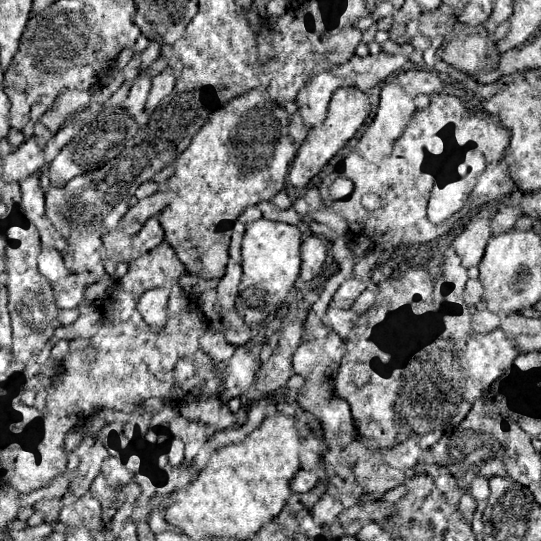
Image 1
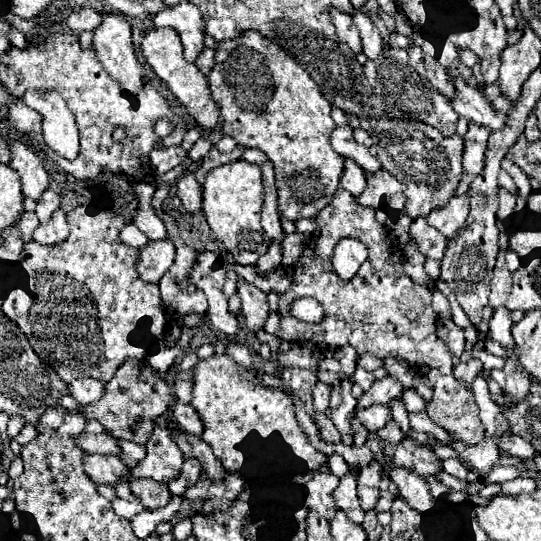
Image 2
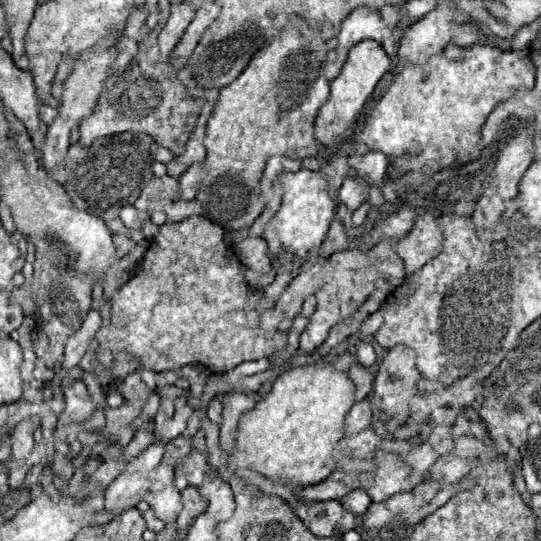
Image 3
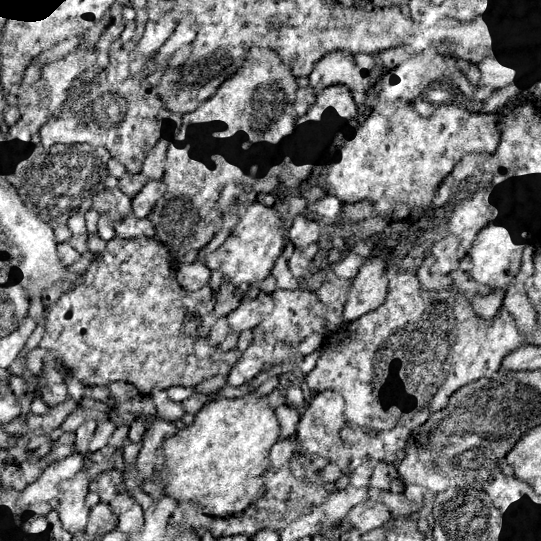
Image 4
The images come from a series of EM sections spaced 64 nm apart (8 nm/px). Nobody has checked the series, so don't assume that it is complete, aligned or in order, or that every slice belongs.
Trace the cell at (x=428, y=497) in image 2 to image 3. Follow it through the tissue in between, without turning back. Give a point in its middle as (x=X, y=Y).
(x=130, y=485)

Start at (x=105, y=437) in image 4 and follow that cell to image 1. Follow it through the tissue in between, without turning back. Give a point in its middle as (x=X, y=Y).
(x=112, y=470)

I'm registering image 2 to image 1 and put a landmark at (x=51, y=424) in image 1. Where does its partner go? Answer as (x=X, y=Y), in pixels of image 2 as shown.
(x=446, y=376)

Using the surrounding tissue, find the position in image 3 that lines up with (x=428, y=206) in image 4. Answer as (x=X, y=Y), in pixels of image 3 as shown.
(x=474, y=149)

